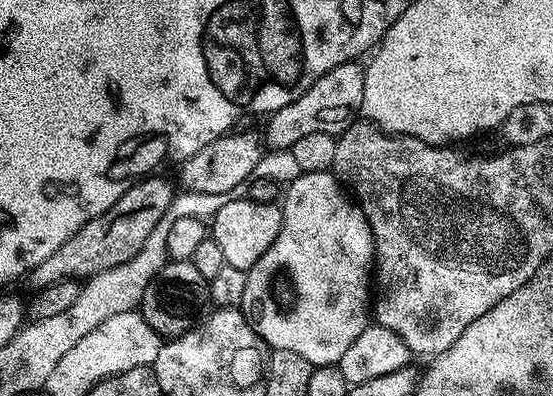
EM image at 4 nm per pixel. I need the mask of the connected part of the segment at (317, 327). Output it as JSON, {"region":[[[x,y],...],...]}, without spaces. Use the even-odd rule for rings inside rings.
{"region":[[[334,172],[300,173],[299,177],[295,181],[290,182],[285,190],[287,190],[287,194],[284,195],[283,201],[281,200],[281,208],[283,210],[281,231],[277,235],[275,245],[269,247],[269,251],[265,251],[265,255],[261,255],[261,259],[257,259],[257,263],[253,263],[251,269],[246,270],[247,278],[245,279],[245,293],[241,309],[247,320],[255,326],[255,332],[258,333],[259,338],[271,349],[297,351],[297,355],[301,355],[301,359],[305,359],[313,367],[317,365],[333,365],[338,363],[341,355],[345,355],[349,343],[353,343],[353,339],[357,339],[357,335],[361,335],[361,331],[365,331],[365,327],[369,324],[369,310],[373,305],[375,240],[371,234],[369,223],[361,211],[361,207],[352,200],[348,190],[344,188]]]}

